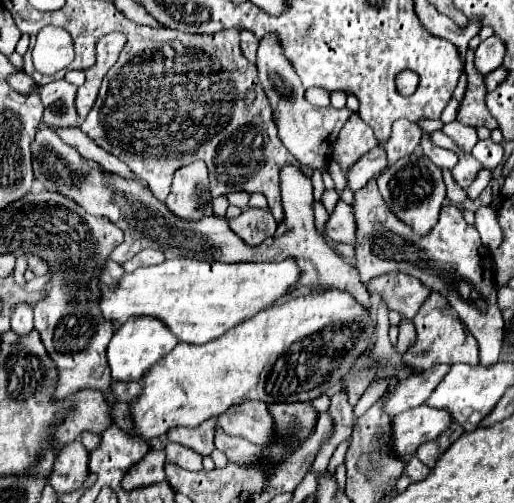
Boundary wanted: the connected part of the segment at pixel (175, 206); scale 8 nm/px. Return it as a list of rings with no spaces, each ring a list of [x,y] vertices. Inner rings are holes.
[[[204,161],[180,167],[172,177],[172,189],[166,205],[176,217],[200,219],[212,215],[212,197],[208,193],[208,169]]]

